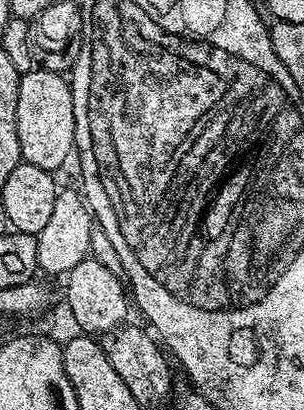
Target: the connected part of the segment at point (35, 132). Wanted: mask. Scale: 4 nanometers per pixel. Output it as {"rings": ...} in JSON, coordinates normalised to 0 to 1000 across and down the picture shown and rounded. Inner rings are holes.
{"rings":[[[118,166],[72,183],[56,224],[56,332],[63,334],[63,371],[72,393],[109,400],[138,415],[191,417],[191,405],[220,395],[247,366],[247,295],[240,293],[240,234],[230,198],[204,180],[178,180],[171,171]]]}

